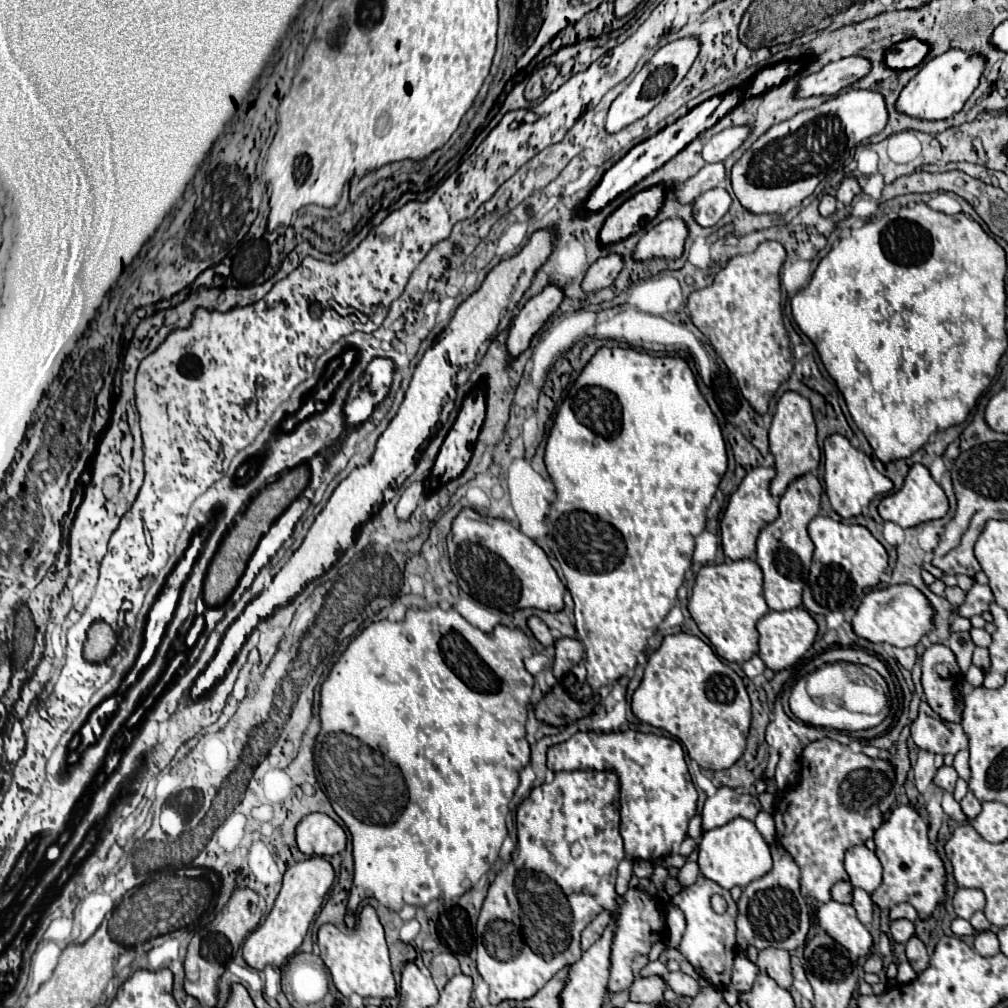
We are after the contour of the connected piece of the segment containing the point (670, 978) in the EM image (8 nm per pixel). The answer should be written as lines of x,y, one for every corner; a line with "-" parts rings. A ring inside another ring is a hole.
676,972
676,974
668,974
666,976
666,984
678,994
678,996
688,996
688,998
694,998
700,990
698,982
690,976
686,976
684,972

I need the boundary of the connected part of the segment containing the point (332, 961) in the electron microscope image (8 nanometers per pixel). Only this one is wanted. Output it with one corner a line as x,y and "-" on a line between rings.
364,906
358,926
354,929
336,928
334,924
324,924
318,930
318,946
320,958
328,966
334,986
344,994
358,994
362,998
394,998
396,996
396,982
390,970
388,948
384,940
384,928
376,916
372,906

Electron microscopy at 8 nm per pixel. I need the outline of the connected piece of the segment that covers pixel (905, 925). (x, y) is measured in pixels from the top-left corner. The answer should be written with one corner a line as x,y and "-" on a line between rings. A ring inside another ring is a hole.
900,918
900,920
894,920
890,924
890,936
894,942
902,942
906,944
910,940
910,936
914,934
914,924
906,918

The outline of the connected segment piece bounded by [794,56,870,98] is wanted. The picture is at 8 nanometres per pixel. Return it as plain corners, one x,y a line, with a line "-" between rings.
860,56
842,58
838,62
826,64
822,70
800,76
794,98
808,98
808,96
836,96
838,90
850,86
858,78
870,72
870,62
862,60

